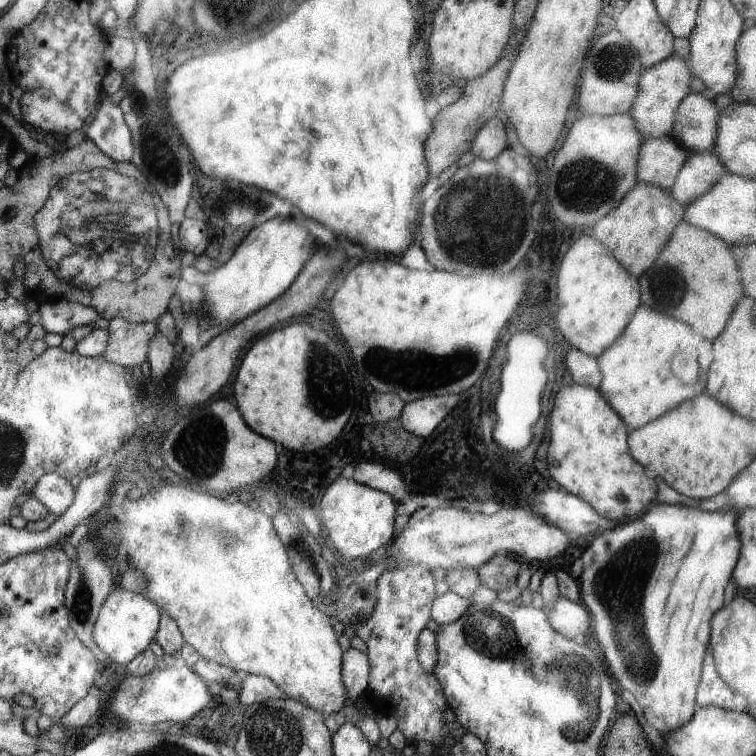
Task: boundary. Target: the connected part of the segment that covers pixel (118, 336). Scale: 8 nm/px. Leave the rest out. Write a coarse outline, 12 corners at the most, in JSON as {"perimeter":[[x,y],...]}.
{"perimeter":[[115,317],[105,358],[127,369],[147,367],[155,321]]}

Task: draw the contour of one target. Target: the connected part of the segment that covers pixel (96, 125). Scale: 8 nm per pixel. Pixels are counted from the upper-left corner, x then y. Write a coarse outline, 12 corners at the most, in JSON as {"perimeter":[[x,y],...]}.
{"perimeter":[[104,98],[85,134],[115,162],[134,154],[121,104]]}

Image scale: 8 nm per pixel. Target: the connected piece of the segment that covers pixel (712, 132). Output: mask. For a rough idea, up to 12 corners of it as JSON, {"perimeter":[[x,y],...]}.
{"perimeter":[[692,92],[676,110],[671,137],[694,153],[720,131],[713,100]]}

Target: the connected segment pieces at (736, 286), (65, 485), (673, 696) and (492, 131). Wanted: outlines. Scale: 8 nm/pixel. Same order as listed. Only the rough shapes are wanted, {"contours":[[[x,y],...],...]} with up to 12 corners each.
{"contours":[[[682,222],[641,303],[722,335],[744,298],[732,248]],[[46,474],[34,496],[56,517],[76,499],[71,482]],[[654,504],[578,578],[610,672],[693,718],[737,510]],[[488,120],[474,136],[475,158],[496,159],[506,149],[506,126]]]}

